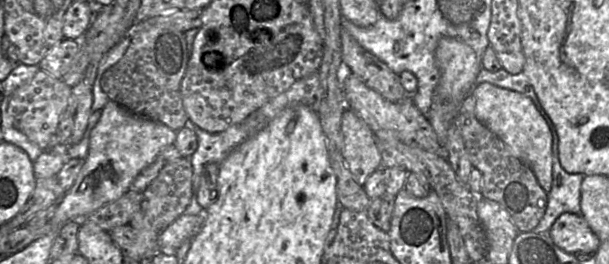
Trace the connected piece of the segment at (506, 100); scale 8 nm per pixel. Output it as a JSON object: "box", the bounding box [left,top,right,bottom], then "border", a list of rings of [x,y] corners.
{"box":[471,83,552,193],"border":[[[491,83],[475,85],[471,94],[476,99],[477,119],[500,138],[509,152],[528,165],[541,187],[549,193],[552,188],[552,133],[533,101],[522,93]]]}

